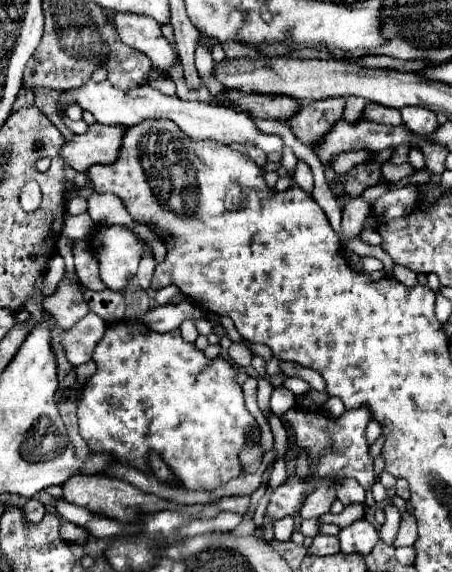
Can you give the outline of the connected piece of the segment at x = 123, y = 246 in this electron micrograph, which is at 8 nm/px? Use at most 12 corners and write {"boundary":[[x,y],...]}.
{"boundary":[[121,225],[99,227],[101,281],[123,291],[151,247]]}

